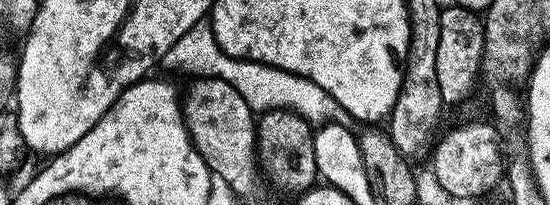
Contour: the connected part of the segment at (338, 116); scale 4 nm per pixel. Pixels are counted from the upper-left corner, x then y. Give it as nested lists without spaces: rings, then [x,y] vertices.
[[[200,20],[191,27],[167,51],[161,55],[161,63],[171,69],[183,69],[196,78],[221,78],[229,83],[239,95],[243,96],[243,101],[253,109],[255,113],[262,113],[269,109],[293,109],[297,114],[303,115],[309,123],[315,127],[324,124],[337,122],[340,125],[350,124],[352,117],[343,107],[335,103],[335,99],[327,93],[317,83],[293,72],[285,72],[282,69],[271,67],[267,64],[259,64],[254,61],[240,60],[238,57],[227,55],[218,45],[214,37],[212,24],[207,20]]]

